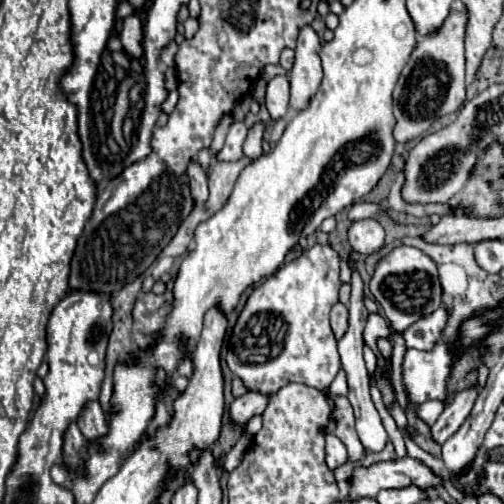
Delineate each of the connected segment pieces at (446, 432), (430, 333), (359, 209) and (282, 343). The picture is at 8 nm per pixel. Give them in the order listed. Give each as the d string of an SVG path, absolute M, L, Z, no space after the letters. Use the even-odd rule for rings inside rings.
M463 387L457 393L455 401L445 407L445 411L439 415L439 419L431 427L431 437L433 437L435 443L443 445L463 425L463 421L471 413L471 407L475 403L475 397L477 397L477 391L475 389L465 389Z
M439 307L437 311L429 313L429 317L421 317L421 321L413 323L403 333L403 337L407 341L407 347L431 349L439 341L441 331L445 327L445 321L447 321L447 309L445 307Z
M355 203L351 209L349 209L349 219L351 221L361 221L361 219L367 219L367 217L373 217L375 213L379 211L379 203Z
M317 243L311 249L305 249L297 259L279 267L271 277L253 289L245 309L233 327L233 333L229 337L229 351L225 357L231 373L241 377L249 391L261 391L269 395L291 381L315 389L325 389L331 385L337 371L341 369L337 341L329 327L329 311L339 301L339 265L341 257L337 251L331 245Z

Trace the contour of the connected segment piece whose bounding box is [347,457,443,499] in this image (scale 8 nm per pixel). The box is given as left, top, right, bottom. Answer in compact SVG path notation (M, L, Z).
M403 457L397 461L375 463L369 469L357 467L353 473L351 495L347 499L375 497L379 489L403 489L409 485L417 485L419 489L431 491L443 485L443 479L419 459Z

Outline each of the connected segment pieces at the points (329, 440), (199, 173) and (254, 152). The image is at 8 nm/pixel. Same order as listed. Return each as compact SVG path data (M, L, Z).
M333 433L325 435L325 455L327 455L327 467L331 471L335 471L347 461L347 449Z
M191 161L189 169L187 169L187 177L191 181L191 195L193 195L193 199L195 201L205 201L209 197L205 169L197 161Z
M257 121L253 127L249 127L249 133L247 133L247 141L245 141L245 155L255 159L259 155L263 155L263 149L261 149L261 143L263 143L263 135L265 135L265 123L263 121Z

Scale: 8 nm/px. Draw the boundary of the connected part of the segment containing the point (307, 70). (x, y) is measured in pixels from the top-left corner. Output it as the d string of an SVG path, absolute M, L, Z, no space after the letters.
M305 27L299 33L299 41L295 47L295 63L289 71L289 83L291 83L291 107L293 109L305 109L313 93L319 89L323 71L319 61L319 49L321 39L315 33L313 27Z

